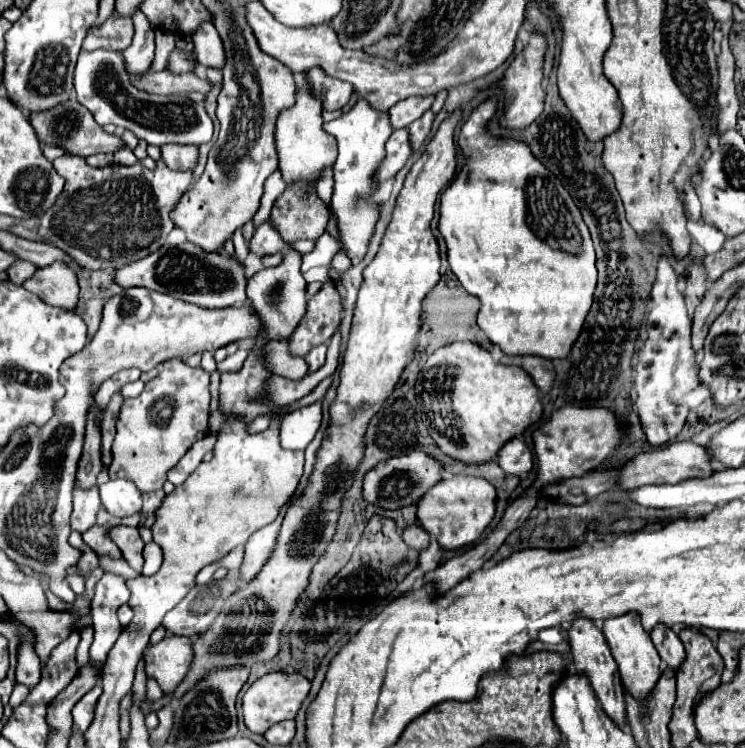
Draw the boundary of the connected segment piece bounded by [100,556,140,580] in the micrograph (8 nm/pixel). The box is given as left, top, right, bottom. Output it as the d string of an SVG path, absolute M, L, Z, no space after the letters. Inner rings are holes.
M102 556L100 558L100 567L104 572L120 574L127 580L140 575L140 573L129 567L123 558L114 559L109 556Z

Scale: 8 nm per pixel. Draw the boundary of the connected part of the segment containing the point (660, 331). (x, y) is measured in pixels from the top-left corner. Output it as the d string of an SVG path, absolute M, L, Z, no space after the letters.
M660 256L658 260L650 298L650 312L646 316L648 340L644 342L634 364L634 412L638 412L646 442L650 446L666 446L680 434L688 416L686 396L700 384L696 358L690 344L692 320L686 314L680 278L670 266L668 256Z

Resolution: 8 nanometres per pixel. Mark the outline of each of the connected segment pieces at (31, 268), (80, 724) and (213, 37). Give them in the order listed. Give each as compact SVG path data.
M18 260L18 264L12 264L12 266L8 268L8 278L10 278L14 284L22 286L28 278L32 278L32 276L36 274L36 270L38 270L38 266L34 266L32 262Z
M98 682L88 694L84 694L76 706L72 708L72 716L74 716L74 726L80 728L80 730L86 730L90 724L92 724L92 718L94 718L94 708L96 708L96 702L98 702L98 696L102 694L102 684Z
M202 22L194 30L192 42L194 42L194 54L200 64L212 66L212 68L222 68L222 64L224 64L222 40L210 22Z

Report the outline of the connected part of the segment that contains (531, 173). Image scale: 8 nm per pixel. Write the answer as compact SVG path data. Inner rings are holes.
M486 100L482 104L478 104L478 108L472 110L472 114L468 116L468 120L462 124L462 130L458 134L458 146L462 148L468 164L466 168L462 168L462 172L458 174L458 178L450 184L450 188L444 190L442 198L440 198L440 220L438 220L438 232L442 234L444 242L446 242L446 254L448 254L448 264L452 268L452 272L456 274L456 278L460 280L460 284L474 296L480 298L482 306L478 312L478 326L486 332L486 336L492 340L492 344L500 346L502 352L510 352L516 356L524 356L524 354L534 354L534 356L546 356L546 358L556 358L556 356L566 356L570 352L570 344L574 344L574 340L578 338L578 332L582 330L582 320L586 318L586 312L590 310L592 304L592 296L594 296L594 288L596 288L596 254L594 254L594 246L592 246L592 238L588 232L588 226L582 220L582 214L578 210L578 206L574 204L572 196L568 194L568 190L562 186L560 178L554 176L530 150L530 146L526 142L518 142L514 138L494 138L492 134L488 134L486 124L490 122L490 118L496 114L496 100Z

